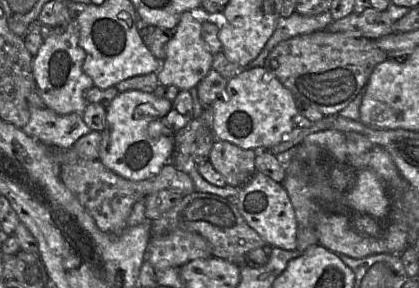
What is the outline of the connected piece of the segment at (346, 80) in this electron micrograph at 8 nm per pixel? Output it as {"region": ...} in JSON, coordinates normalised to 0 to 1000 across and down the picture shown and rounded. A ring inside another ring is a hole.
{"region":[[[764,104],[668,146],[640,188],[630,233],[697,319],[706,347],[761,382],[773,403],[809,403],[804,396],[871,306],[893,236],[924,205],[895,139]]]}

